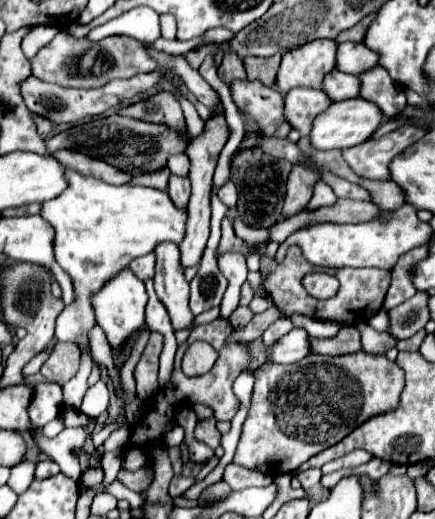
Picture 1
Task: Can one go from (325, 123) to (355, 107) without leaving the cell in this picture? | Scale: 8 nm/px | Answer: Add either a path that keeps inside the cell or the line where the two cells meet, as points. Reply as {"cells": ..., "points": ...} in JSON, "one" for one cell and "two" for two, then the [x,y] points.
{"cells":"one","points":[[341,112]]}

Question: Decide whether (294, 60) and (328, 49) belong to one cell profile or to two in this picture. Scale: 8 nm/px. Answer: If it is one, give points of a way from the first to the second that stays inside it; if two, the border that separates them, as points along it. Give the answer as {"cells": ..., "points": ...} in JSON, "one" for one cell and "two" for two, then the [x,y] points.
{"cells":"one","points":[[312,56]]}

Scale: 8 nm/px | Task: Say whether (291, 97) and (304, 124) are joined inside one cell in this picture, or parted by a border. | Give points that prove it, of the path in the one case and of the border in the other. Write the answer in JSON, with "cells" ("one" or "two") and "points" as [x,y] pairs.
{"cells":"one","points":[[296,120]]}

